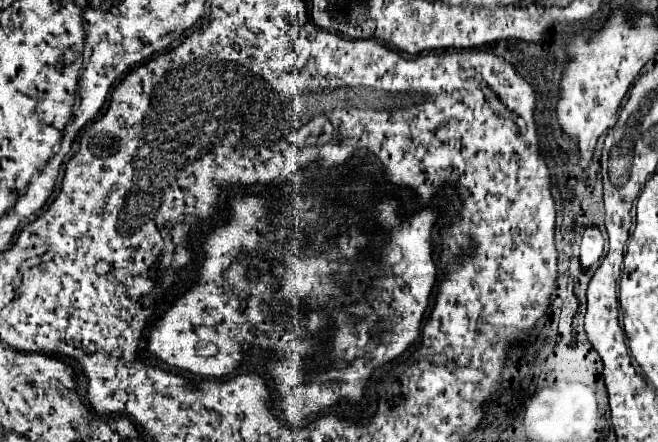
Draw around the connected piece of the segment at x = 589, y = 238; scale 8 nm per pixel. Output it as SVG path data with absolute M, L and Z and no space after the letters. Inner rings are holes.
M598 229L584 231L582 245L580 245L580 261L584 267L590 267L600 261L604 252L604 237Z

